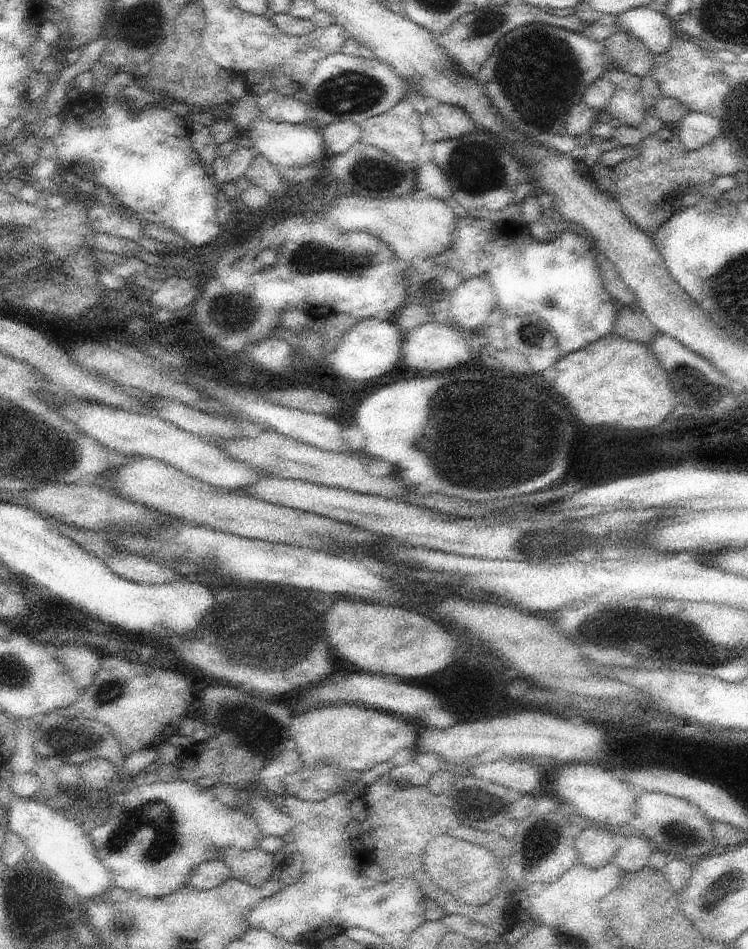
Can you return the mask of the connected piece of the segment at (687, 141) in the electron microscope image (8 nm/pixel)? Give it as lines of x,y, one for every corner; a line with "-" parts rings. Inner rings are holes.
687,114
675,128
675,136
687,150
699,150
721,136
721,122
711,114

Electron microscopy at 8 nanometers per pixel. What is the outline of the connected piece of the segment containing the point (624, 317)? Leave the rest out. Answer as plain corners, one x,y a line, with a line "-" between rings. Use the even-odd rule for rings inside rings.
639,304
635,306
619,306
617,308
617,326
613,334
627,338
631,342
639,342
649,346
653,338
657,336
657,328
647,320
645,312
641,310

